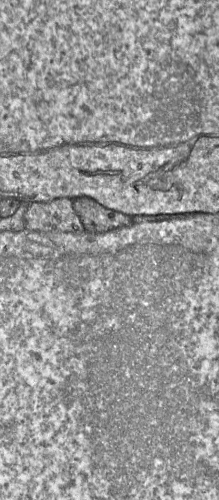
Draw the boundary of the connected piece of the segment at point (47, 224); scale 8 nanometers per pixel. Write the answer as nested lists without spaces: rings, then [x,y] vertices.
[[[60,197],[47,202],[31,202],[25,212],[25,229],[83,233],[85,228],[74,210],[73,199]]]

